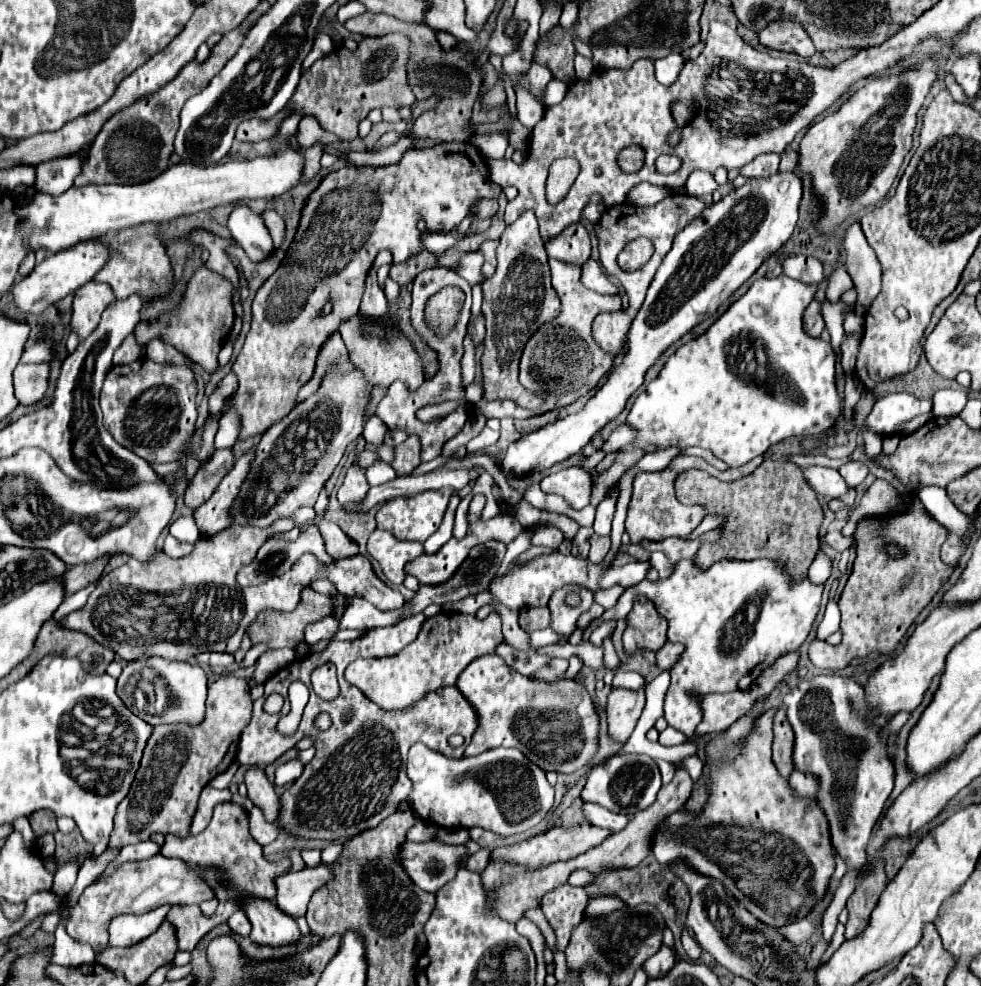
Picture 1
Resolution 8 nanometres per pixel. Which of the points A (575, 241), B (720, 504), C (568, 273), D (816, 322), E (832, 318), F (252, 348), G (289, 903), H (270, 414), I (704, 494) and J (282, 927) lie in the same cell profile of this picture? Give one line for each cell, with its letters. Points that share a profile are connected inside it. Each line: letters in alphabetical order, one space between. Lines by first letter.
A
B I
C
D
E
F H
G
J

